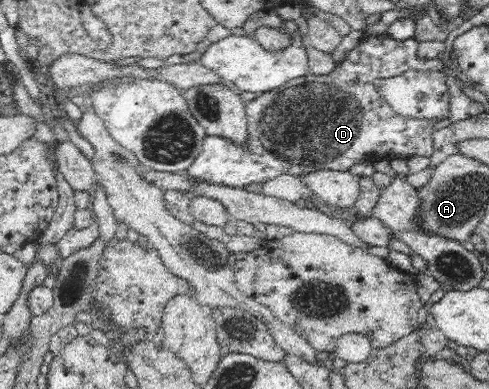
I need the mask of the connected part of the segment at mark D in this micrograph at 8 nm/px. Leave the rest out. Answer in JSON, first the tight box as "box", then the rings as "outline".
{"box":[186,33,443,188],"outline":[[[364,33],[358,45],[347,51],[344,59],[332,72],[324,75],[307,73],[246,101],[248,137],[241,144],[236,144],[234,140],[222,136],[207,135],[201,153],[194,164],[188,167],[186,175],[198,181],[242,188],[244,185],[259,186],[284,173],[300,178],[314,171],[349,171],[353,165],[366,161],[392,163],[396,159],[407,161],[413,156],[431,158],[434,154],[432,133],[435,131],[434,125],[439,123],[440,119],[425,121],[400,116],[376,93],[376,84],[380,79],[398,77],[408,71],[443,71],[442,57],[422,58],[418,56],[418,47],[420,40],[416,38],[400,40],[388,35],[366,36]]]}

